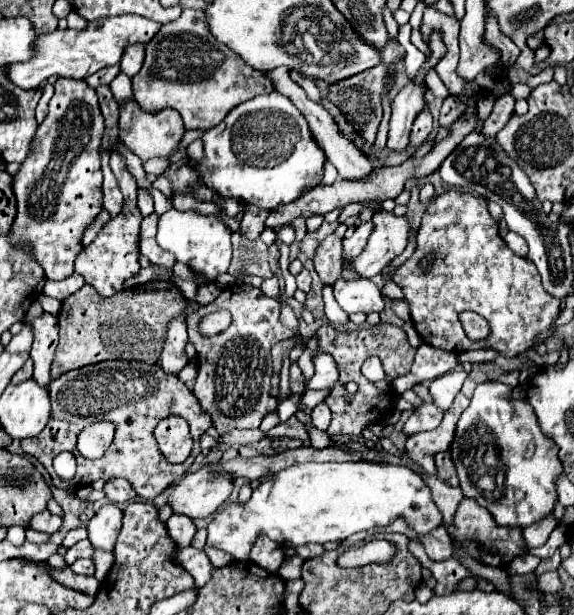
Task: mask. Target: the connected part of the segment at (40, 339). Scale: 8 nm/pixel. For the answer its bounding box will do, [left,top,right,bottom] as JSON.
[28,313,58,387]

